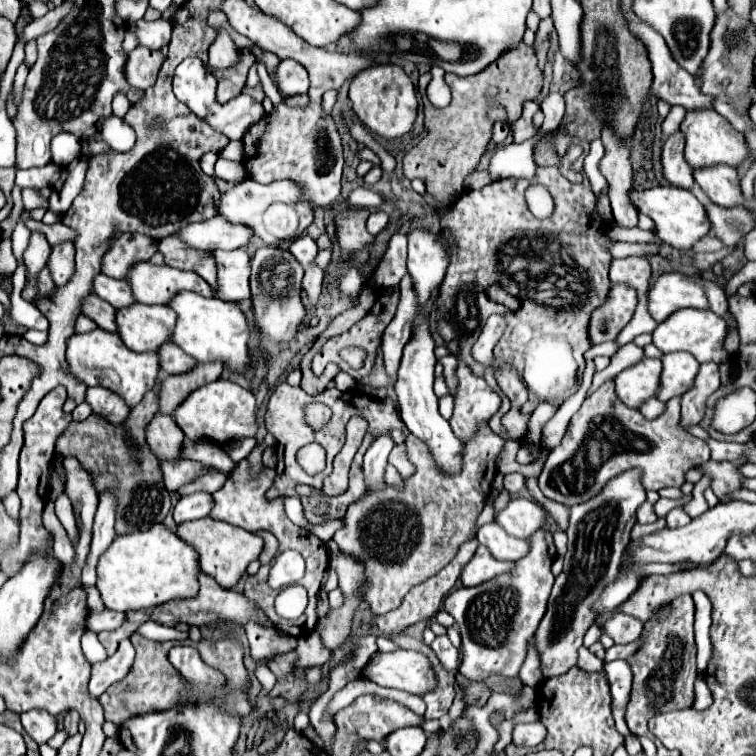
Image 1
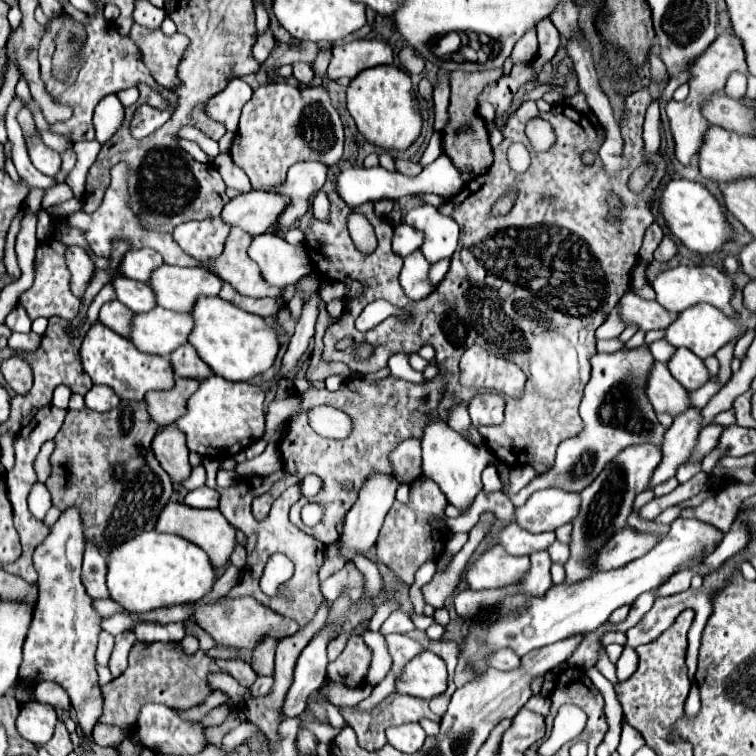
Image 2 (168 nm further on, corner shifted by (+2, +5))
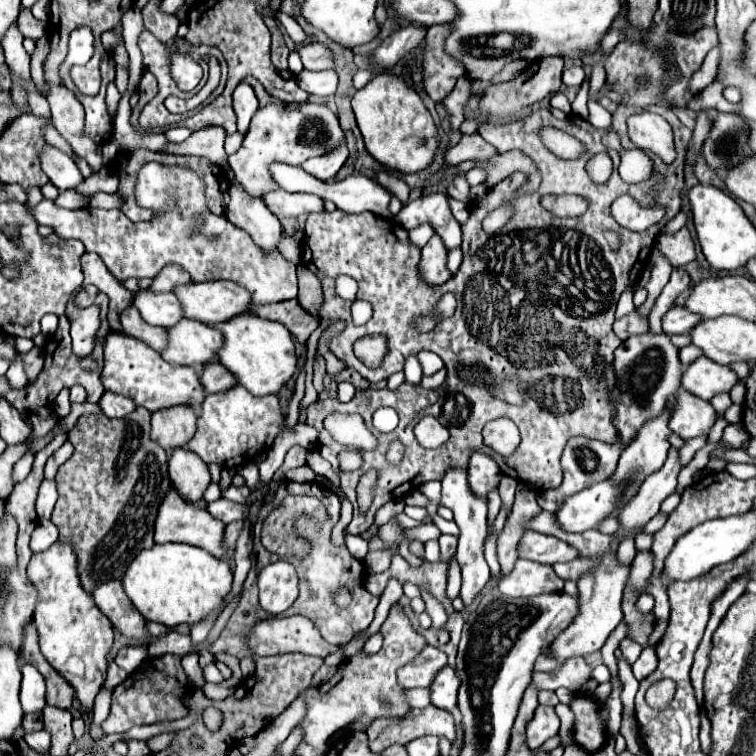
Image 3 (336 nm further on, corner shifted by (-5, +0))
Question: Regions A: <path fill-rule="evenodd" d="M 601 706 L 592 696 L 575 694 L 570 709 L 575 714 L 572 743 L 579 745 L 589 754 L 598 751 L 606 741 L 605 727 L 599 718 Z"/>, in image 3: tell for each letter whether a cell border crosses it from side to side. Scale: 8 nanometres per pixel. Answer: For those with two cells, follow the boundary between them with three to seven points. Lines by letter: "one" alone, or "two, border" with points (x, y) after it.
A: one

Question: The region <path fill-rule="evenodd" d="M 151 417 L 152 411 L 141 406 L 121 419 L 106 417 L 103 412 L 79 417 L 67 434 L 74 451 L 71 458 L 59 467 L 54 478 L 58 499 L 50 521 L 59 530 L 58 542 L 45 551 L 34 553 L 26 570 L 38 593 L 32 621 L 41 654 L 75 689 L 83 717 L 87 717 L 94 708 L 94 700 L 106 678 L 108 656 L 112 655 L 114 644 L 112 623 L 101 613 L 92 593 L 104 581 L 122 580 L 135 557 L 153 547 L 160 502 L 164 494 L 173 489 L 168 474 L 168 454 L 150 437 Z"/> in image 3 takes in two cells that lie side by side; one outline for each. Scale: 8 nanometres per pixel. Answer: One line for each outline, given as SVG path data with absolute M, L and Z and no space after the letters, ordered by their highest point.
M141 406L121 419L106 417L103 412L86 414L68 431L68 441L73 444L74 451L54 478L58 499L50 521L59 530L58 543L72 547L79 582L89 595L104 581L122 580L135 557L154 545L157 511L164 494L173 488L168 474L168 454L150 437L151 417L152 411Z
M56 542L49 549L34 553L26 573L38 593L32 621L36 627L41 654L45 656L51 667L75 689L76 697L81 702L82 716L87 717L88 712L94 708L94 700L106 678L108 656L112 655L114 644L112 623L101 613L93 596L83 590L76 570L76 556L68 544Z

